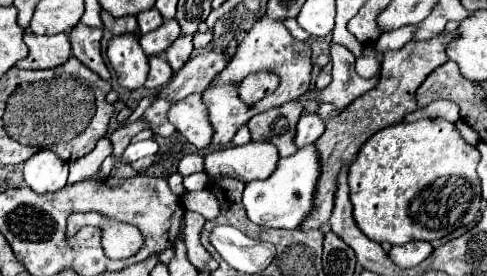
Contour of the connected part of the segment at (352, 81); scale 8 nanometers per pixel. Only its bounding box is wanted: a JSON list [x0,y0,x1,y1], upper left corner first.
[304,42,376,108]

